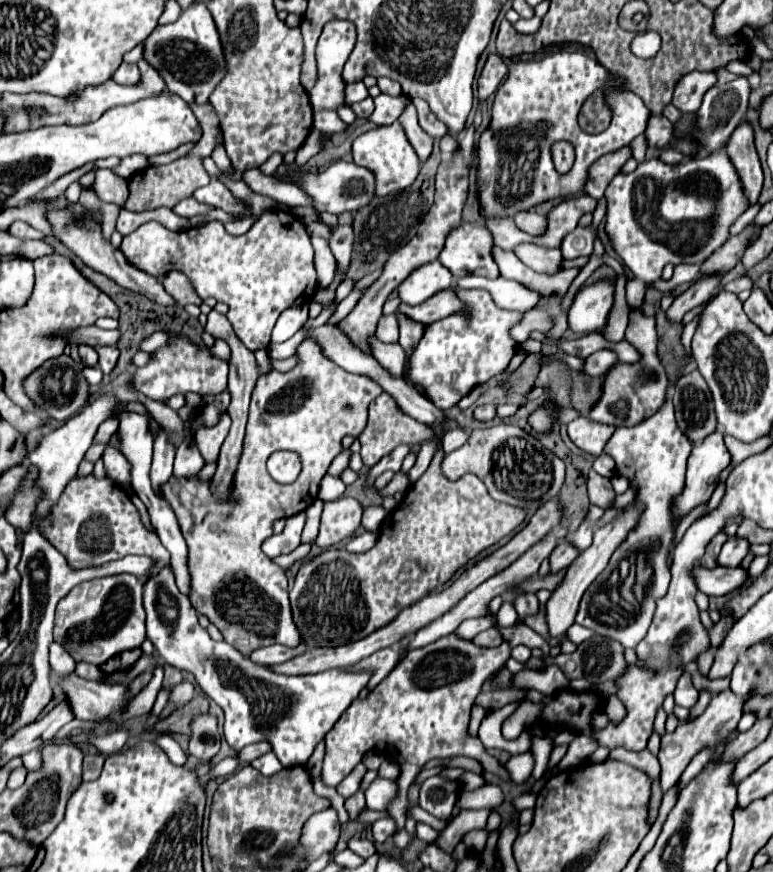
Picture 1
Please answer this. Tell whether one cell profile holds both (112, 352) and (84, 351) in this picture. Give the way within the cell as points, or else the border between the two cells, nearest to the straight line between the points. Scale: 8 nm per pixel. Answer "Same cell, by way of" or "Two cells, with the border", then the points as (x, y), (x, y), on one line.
Two cells, with the border (95, 347), (96, 352), (99, 356), (99, 362), (97, 367)

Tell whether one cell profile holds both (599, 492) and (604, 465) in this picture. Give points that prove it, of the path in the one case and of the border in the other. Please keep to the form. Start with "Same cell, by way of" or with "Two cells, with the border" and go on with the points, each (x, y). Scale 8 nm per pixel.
Two cells, with the border (593, 469), (598, 474), (601, 474), (602, 476), (605, 476), (606, 478), (610, 479)

